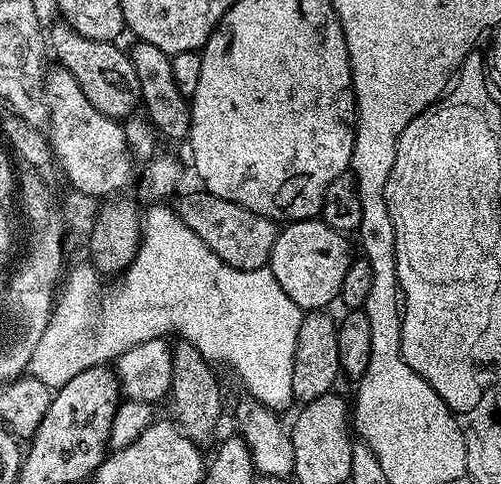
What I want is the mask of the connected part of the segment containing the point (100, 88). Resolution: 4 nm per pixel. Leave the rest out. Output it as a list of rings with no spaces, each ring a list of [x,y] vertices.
[[[57,21],[53,28],[48,28],[47,39],[51,44],[52,54],[53,51],[57,54],[56,62],[75,77],[83,95],[95,109],[118,121],[136,112],[141,101],[141,86],[135,73],[135,65],[124,50],[121,52],[117,48],[116,42],[104,43],[91,37],[83,37],[64,21]]]

